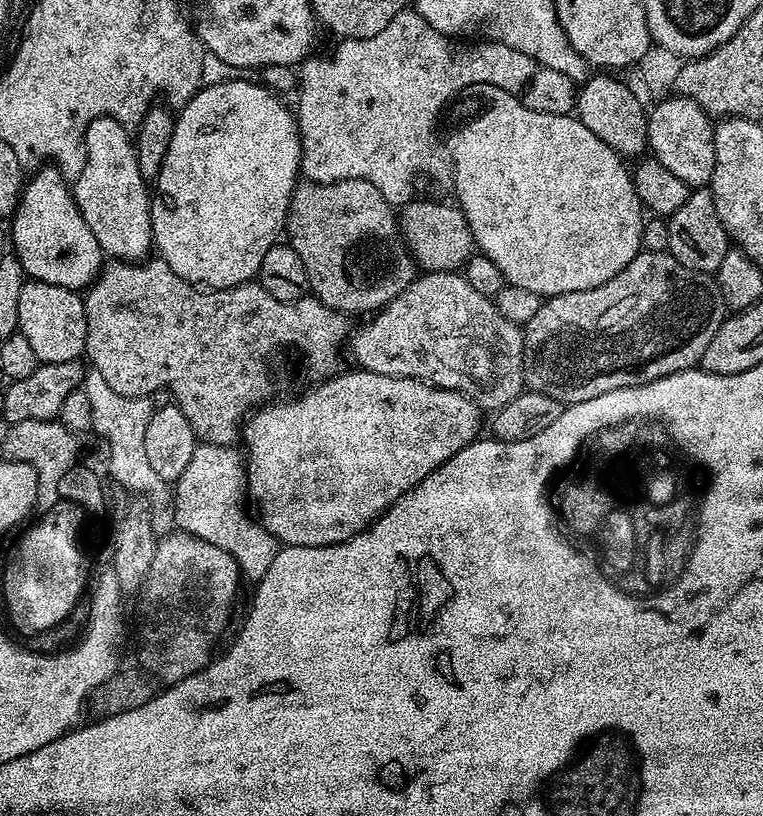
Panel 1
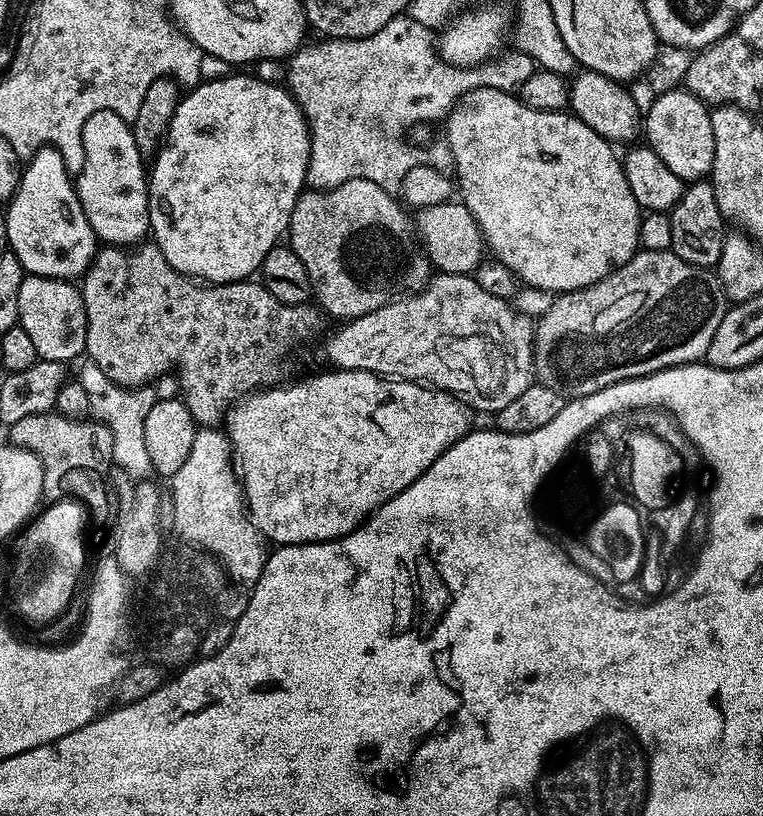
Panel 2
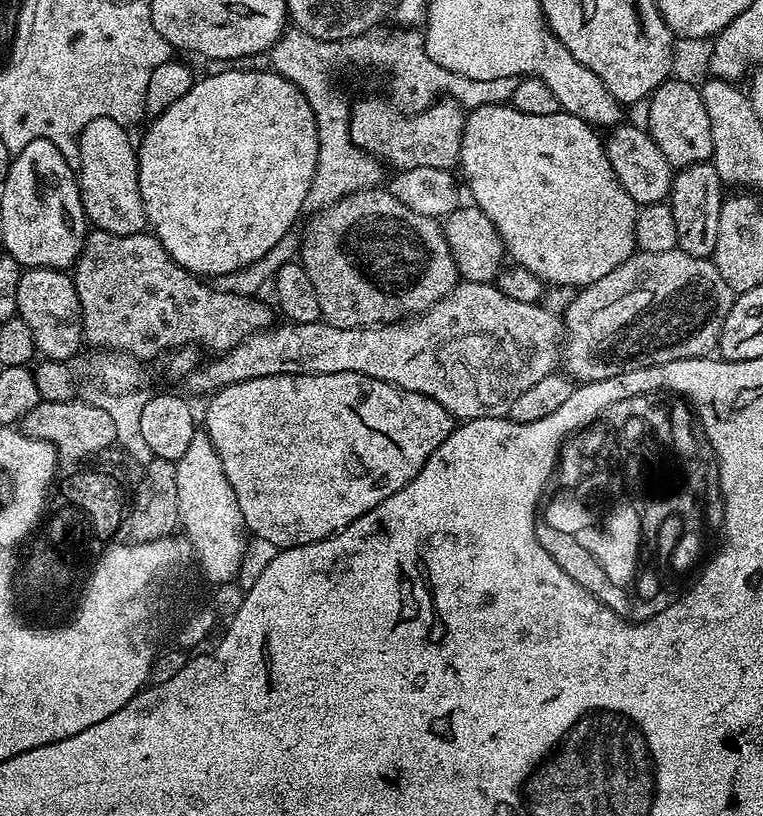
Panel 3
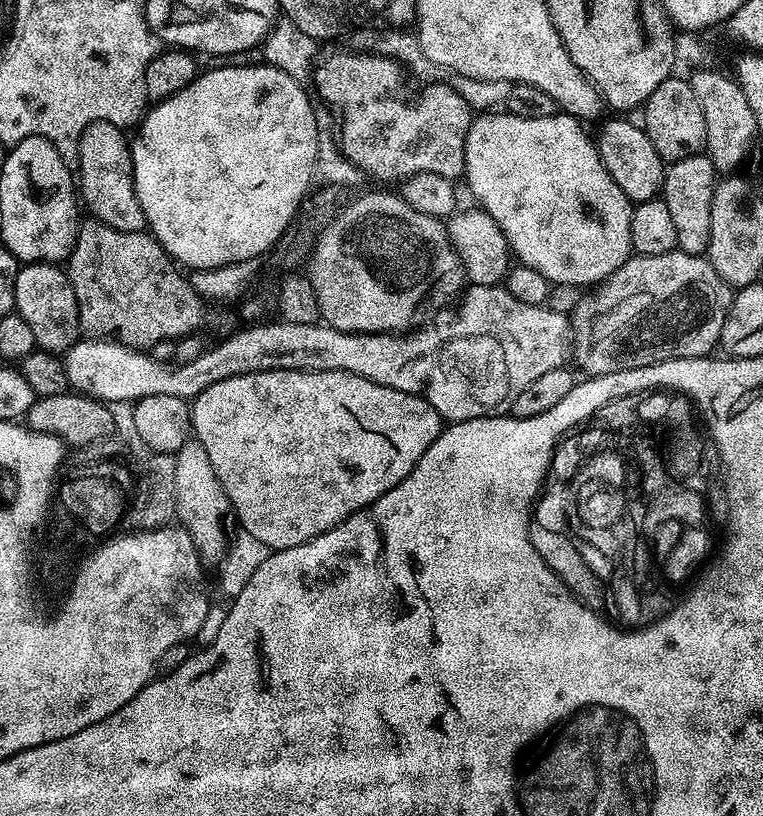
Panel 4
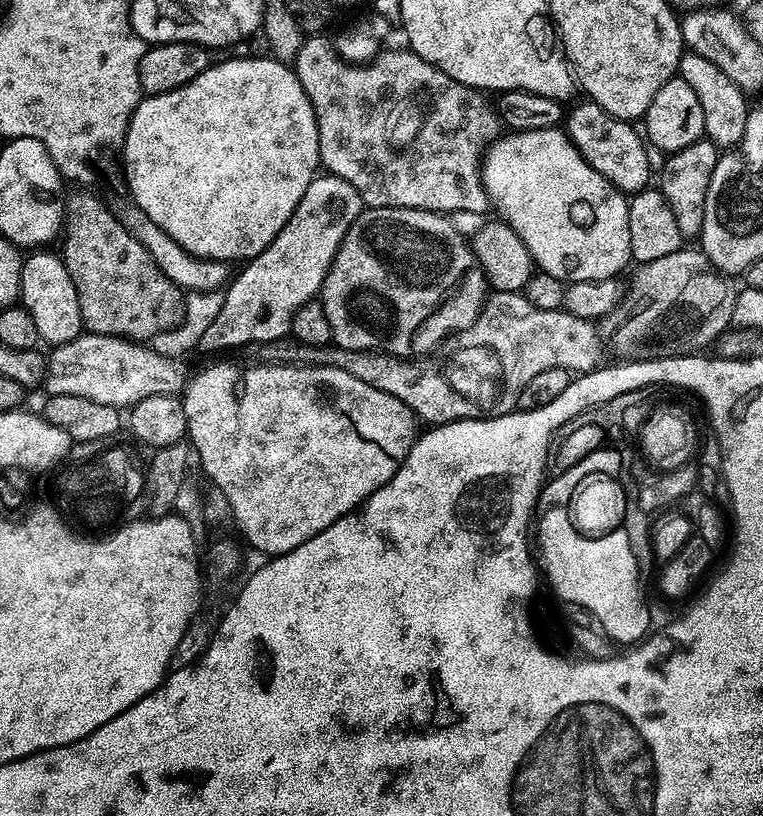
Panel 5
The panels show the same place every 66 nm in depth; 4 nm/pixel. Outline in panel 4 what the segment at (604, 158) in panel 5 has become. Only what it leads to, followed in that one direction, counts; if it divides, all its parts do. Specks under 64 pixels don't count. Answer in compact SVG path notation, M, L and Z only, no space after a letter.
M616 118L620 120L608 120L600 128L600 133L595 133L594 143L600 161L606 166L610 178L618 182L618 186L627 194L628 199L633 202L642 200L655 200L661 195L664 187L664 170L666 167L665 160L660 157L658 150L654 150L654 142L645 134L643 127L639 123L631 124L628 118Z

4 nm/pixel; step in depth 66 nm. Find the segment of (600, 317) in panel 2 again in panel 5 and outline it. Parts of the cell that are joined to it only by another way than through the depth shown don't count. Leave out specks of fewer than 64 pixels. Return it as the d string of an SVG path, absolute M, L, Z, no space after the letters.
M681 250L639 265L632 276L632 285L622 300L628 313L616 320L612 337L606 344L612 347L617 361L657 360L671 356L699 353L707 344L715 345L723 332L729 331L734 314L737 289L727 284L725 277L699 250Z

